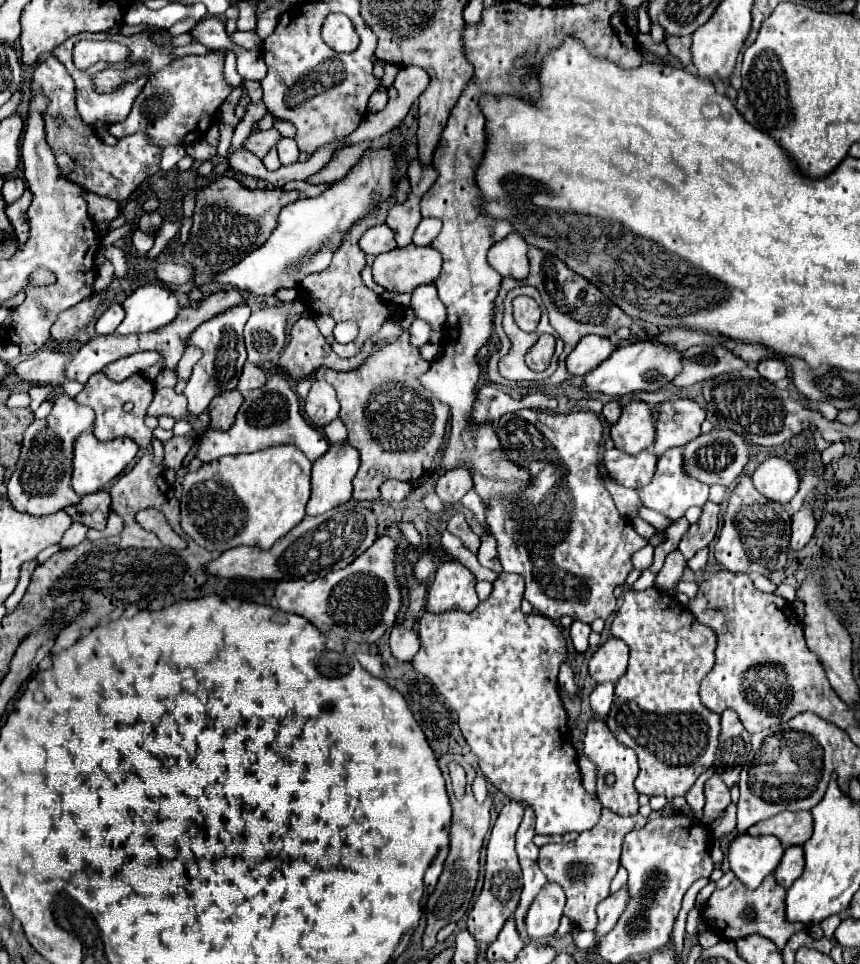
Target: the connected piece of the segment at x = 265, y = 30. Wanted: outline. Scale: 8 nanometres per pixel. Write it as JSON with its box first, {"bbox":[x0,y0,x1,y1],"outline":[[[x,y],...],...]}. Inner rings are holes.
{"bbox":[256,9,280,39],"outline":[[[266,9],[262,15],[260,15],[260,19],[258,19],[258,25],[256,25],[256,33],[262,37],[262,39],[266,39],[272,31],[274,31],[274,27],[276,27],[276,23],[278,23],[278,17],[280,17],[280,11],[278,9]]]}

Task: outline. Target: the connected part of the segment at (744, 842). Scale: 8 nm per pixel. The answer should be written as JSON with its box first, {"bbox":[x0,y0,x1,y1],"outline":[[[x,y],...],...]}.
{"bbox":[728,833,784,889],"outline":[[[748,833],[738,835],[728,845],[728,863],[734,875],[750,889],[756,889],[766,875],[770,875],[780,863],[784,853],[782,843],[772,837],[752,837]]]}

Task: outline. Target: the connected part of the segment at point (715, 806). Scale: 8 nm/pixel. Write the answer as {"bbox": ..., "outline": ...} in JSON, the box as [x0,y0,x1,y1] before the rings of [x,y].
{"bbox":[700,773,730,825],"outline":[[[714,773],[704,785],[704,795],[706,795],[706,805],[704,805],[704,813],[700,821],[710,825],[730,805],[730,789],[722,781],[722,777]]]}

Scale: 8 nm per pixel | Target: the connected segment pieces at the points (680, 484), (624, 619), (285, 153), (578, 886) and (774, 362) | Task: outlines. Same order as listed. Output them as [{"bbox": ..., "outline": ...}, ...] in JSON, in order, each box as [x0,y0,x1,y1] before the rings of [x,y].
[{"bbox":[638,447,708,521],"outline":[[[674,447],[674,449],[666,451],[666,455],[662,455],[658,459],[656,473],[654,473],[652,481],[646,487],[638,489],[638,497],[640,497],[640,501],[642,501],[644,507],[662,513],[670,521],[676,521],[676,519],[684,517],[684,513],[692,505],[704,505],[708,501],[708,485],[704,485],[698,479],[686,475],[684,459],[682,459],[682,447]]]},{"bbox":[606,587,720,803],"outline":[[[650,587],[646,591],[626,591],[624,597],[622,597],[622,605],[620,609],[614,613],[614,619],[612,619],[612,625],[610,625],[610,633],[622,641],[626,641],[626,645],[630,647],[630,663],[628,663],[628,669],[626,673],[616,681],[616,697],[614,697],[614,707],[612,711],[608,713],[608,719],[606,719],[606,725],[608,729],[614,733],[616,739],[620,739],[624,745],[632,747],[638,755],[638,763],[640,763],[640,773],[636,777],[636,791],[638,793],[644,793],[648,797],[654,797],[654,795],[664,795],[670,803],[674,797],[682,797],[690,791],[690,787],[694,785],[696,777],[708,769],[712,763],[714,763],[714,755],[716,755],[716,749],[718,749],[718,735],[720,735],[720,715],[716,713],[710,713],[700,697],[698,697],[698,689],[700,689],[700,681],[712,671],[714,667],[714,647],[716,647],[716,635],[714,631],[710,631],[710,627],[698,623],[698,619],[694,619],[694,615],[690,615],[690,611],[686,607],[682,607],[674,597],[658,591],[656,587]]]},{"bbox":[278,137,300,161],"outline":[[[282,137],[278,141],[278,155],[280,155],[280,161],[296,161],[296,157],[300,155],[296,141],[292,137]]]},{"bbox":[538,809,646,931],"outline":[[[602,809],[598,823],[592,829],[580,833],[576,841],[562,843],[562,845],[548,843],[540,849],[540,859],[538,859],[540,869],[548,881],[562,885],[566,893],[564,915],[570,917],[570,921],[580,929],[592,931],[597,926],[596,906],[610,895],[610,881],[614,879],[620,865],[622,839],[628,831],[640,829],[644,825],[646,819],[638,813],[624,817],[624,815],[614,815],[610,809]]]},{"bbox":[758,359,788,383],"outline":[[[766,359],[766,361],[758,363],[758,373],[764,379],[768,379],[770,383],[776,383],[776,381],[788,377],[788,367],[782,359]]]}]

